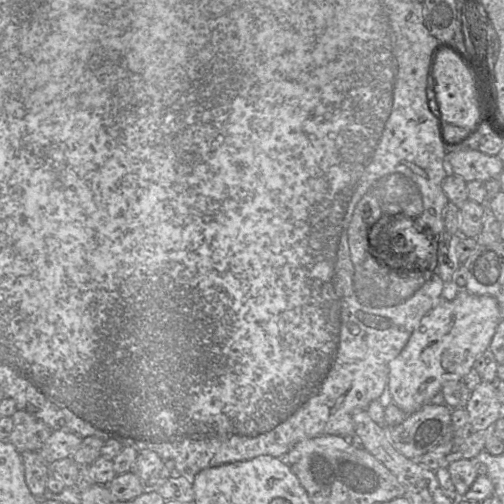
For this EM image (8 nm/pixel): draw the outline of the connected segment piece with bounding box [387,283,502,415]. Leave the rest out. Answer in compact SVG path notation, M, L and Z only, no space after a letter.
M445 283L441 300L422 318L406 346L390 362L387 392L392 402L411 415L430 403L446 382L463 380L476 359L489 349L501 320L494 297L449 288Z

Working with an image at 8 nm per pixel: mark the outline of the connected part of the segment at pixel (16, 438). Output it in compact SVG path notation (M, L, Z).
M23 410L12 415L13 429L7 439L19 453L39 451L53 432L43 421Z

